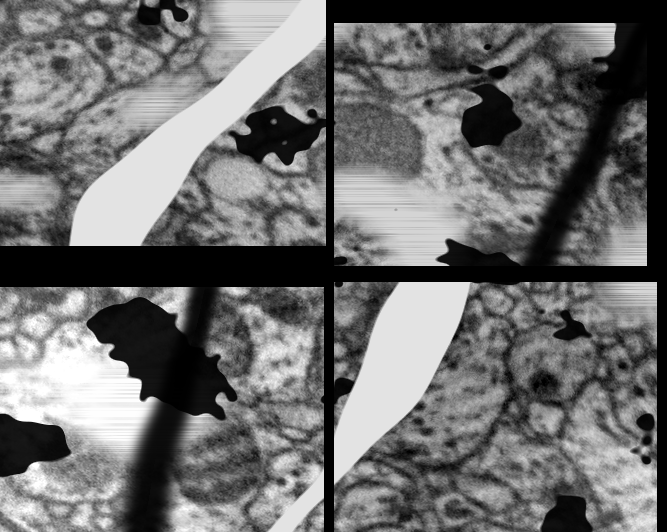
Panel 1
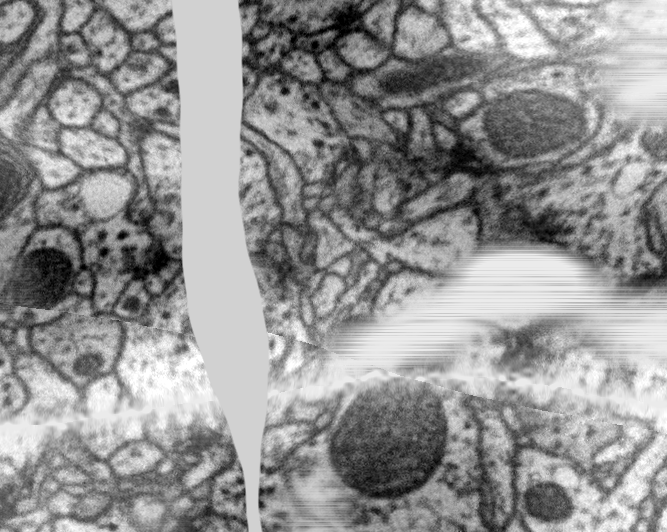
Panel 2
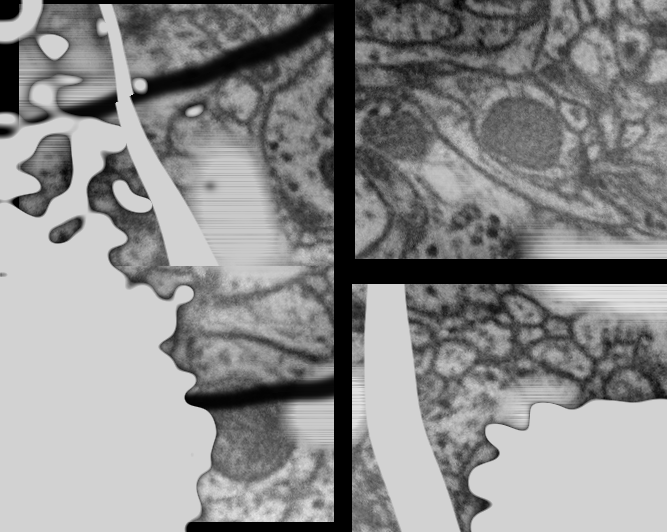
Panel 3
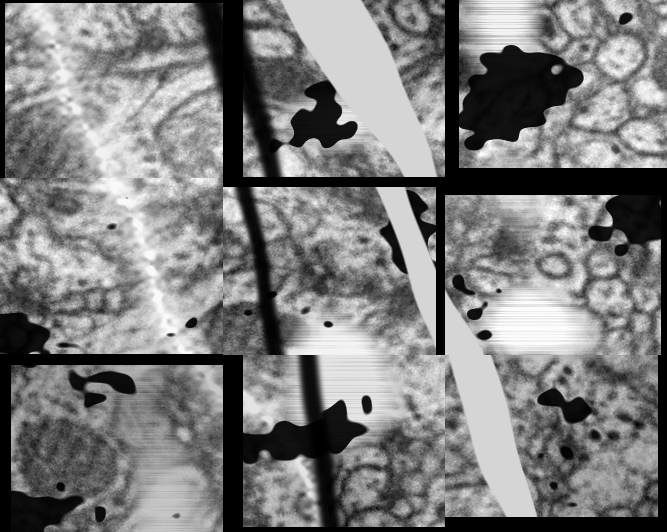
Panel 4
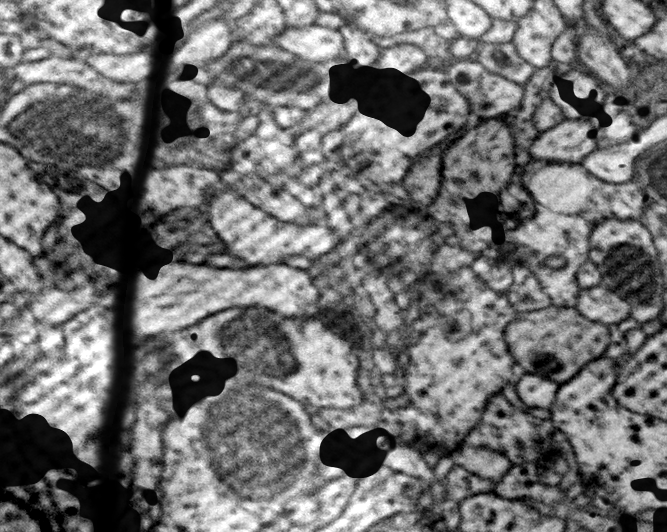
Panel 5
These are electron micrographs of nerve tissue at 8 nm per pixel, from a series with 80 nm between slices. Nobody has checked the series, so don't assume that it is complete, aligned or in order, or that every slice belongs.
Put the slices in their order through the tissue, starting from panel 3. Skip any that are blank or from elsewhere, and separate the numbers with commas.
3, 2, 5, 1, 4

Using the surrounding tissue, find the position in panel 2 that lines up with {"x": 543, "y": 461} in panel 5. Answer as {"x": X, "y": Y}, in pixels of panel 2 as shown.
{"x": 72, "y": 460}

